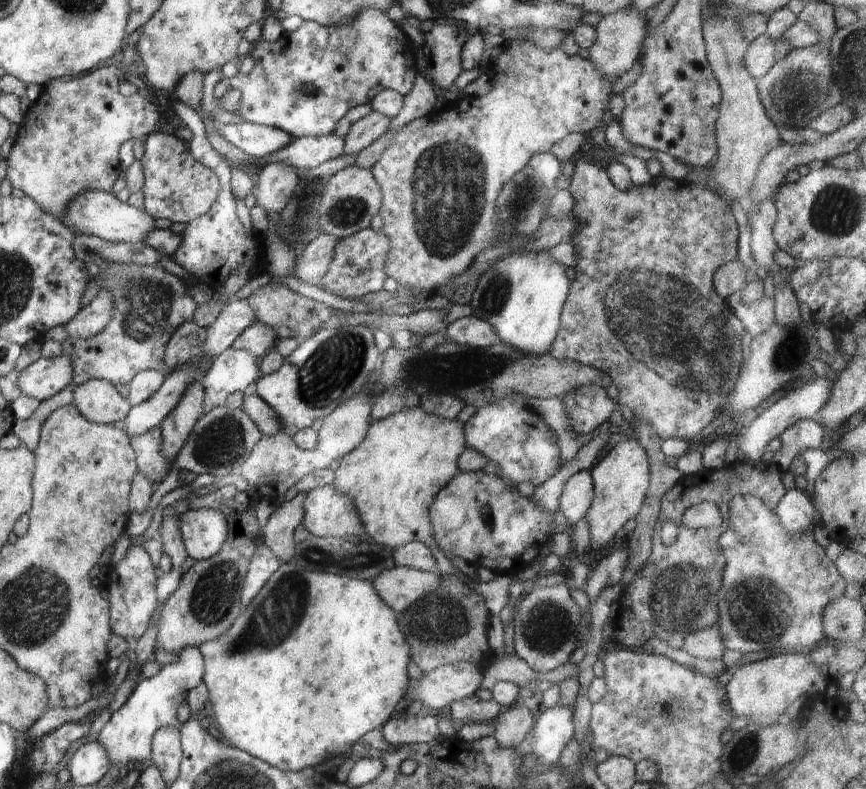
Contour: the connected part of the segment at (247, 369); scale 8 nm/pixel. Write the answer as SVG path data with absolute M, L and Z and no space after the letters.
M227 348L213 359L212 366L204 372L200 383L204 387L203 412L208 413L214 407L224 406L232 392L245 393L252 390L254 383L262 376L260 358L246 349Z

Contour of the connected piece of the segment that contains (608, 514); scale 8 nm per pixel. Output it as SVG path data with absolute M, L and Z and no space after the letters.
M632 435L626 441L622 441L614 446L590 471L593 478L594 498L585 516L590 527L591 546L592 548L598 548L606 546L618 530L628 520L635 518L641 509L644 498L646 498L647 488L649 487L649 458L646 449L639 443L638 438Z

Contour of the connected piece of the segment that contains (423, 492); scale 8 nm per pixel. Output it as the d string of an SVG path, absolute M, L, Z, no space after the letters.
M422 406L416 409L404 409L398 414L372 420L364 440L354 449L339 459L339 466L335 469L333 485L340 492L350 494L356 502L356 508L362 516L366 532L385 548L400 548L412 541L423 542L432 552L438 569L442 575L454 576L459 582L479 582L472 580L461 569L456 568L446 557L445 552L437 545L433 537L433 530L428 516L428 508L435 496L444 488L454 475L460 472L457 460L466 448L463 423L456 419L447 419L427 413Z

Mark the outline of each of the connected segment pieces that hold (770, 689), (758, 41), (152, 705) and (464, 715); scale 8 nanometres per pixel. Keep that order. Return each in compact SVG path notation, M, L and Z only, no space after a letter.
M808 652L774 655L759 661L736 666L732 671L733 677L725 686L729 709L735 714L735 717L746 716L750 723L758 723L764 726L784 720L784 711L798 697L802 695L811 697L815 694L824 694L828 685L826 678L824 678L823 674L818 670L818 667Z
M766 32L755 38L746 49L743 65L755 78L763 77L778 60L776 41Z
M184 647L178 660L163 665L158 674L151 678L139 678L128 700L112 714L110 720L99 733L98 742L102 743L109 754L111 767L120 764L129 767L135 761L151 760L151 742L154 733L163 726L178 729L182 726L177 719L177 710L186 701L190 689L203 682L205 660L198 647Z
M476 695L465 698L461 701L450 703L450 714L452 719L470 723L474 722L494 722L495 718L501 713L501 704L498 704L494 699L483 701Z

